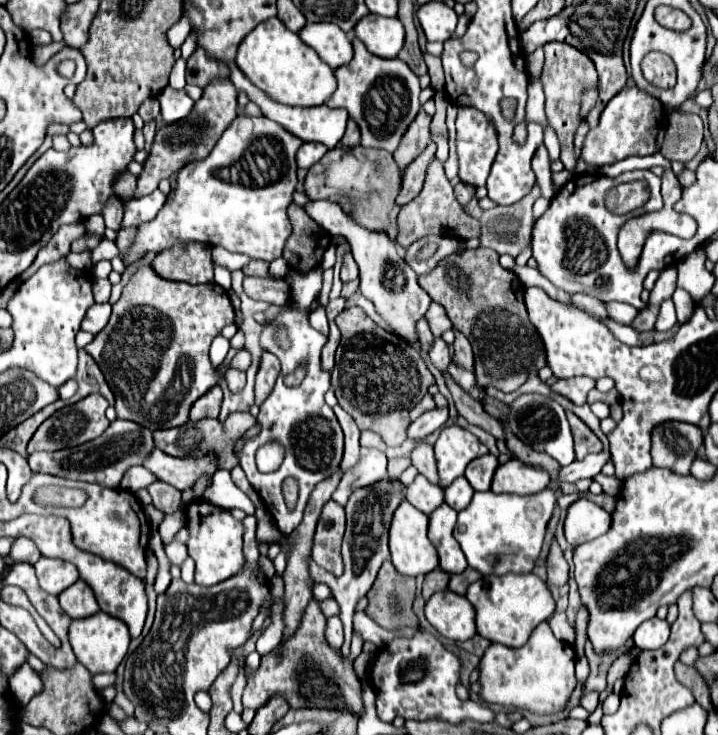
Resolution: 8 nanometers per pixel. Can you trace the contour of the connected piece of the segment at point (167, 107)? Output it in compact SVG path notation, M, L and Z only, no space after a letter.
M166 86L160 94L158 94L158 102L160 102L160 112L162 112L162 120L166 124L172 124L180 118L186 118L194 106L194 100L184 92L184 90L174 90L170 86Z

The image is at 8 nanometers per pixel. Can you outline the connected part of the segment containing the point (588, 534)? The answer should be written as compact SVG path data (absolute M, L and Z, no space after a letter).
M576 500L570 504L564 520L564 536L568 544L580 546L590 542L610 528L610 514L590 500Z

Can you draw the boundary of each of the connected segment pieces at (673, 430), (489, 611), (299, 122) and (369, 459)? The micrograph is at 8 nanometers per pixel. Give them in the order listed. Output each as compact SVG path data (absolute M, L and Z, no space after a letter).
M662 422L652 430L652 462L678 474L690 474L696 450L702 444L702 430L684 422Z
M504 574L504 576L482 576L474 582L466 598L476 610L476 630L482 638L498 642L510 648L520 648L528 642L532 630L554 614L554 598L536 574Z
M230 64L230 70L232 70L232 76L230 76L232 84L238 90L244 90L248 94L248 98L262 108L266 118L282 124L288 132L292 132L300 140L304 140L304 142L320 142L320 144L326 144L328 148L334 148L342 140L344 130L346 130L346 122L348 122L348 112L344 108L328 108L324 104L322 106L314 106L314 108L290 108L290 106L284 106L284 104L278 104L278 102L270 100L266 94L262 94L258 88L254 88L248 82L248 78L238 70L236 64Z
M362 448L360 450L360 460L354 468L350 468L348 472L344 472L336 492L332 494L332 500L336 500L338 504L346 506L350 494L356 488L374 484L378 480L382 480L387 475L387 457L384 452L376 450L376 448Z

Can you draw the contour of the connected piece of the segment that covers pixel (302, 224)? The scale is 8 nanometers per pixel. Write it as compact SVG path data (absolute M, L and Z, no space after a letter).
M288 206L292 222L292 234L284 246L282 258L292 270L308 272L312 266L320 266L322 254L330 246L330 234L320 228L300 206Z

